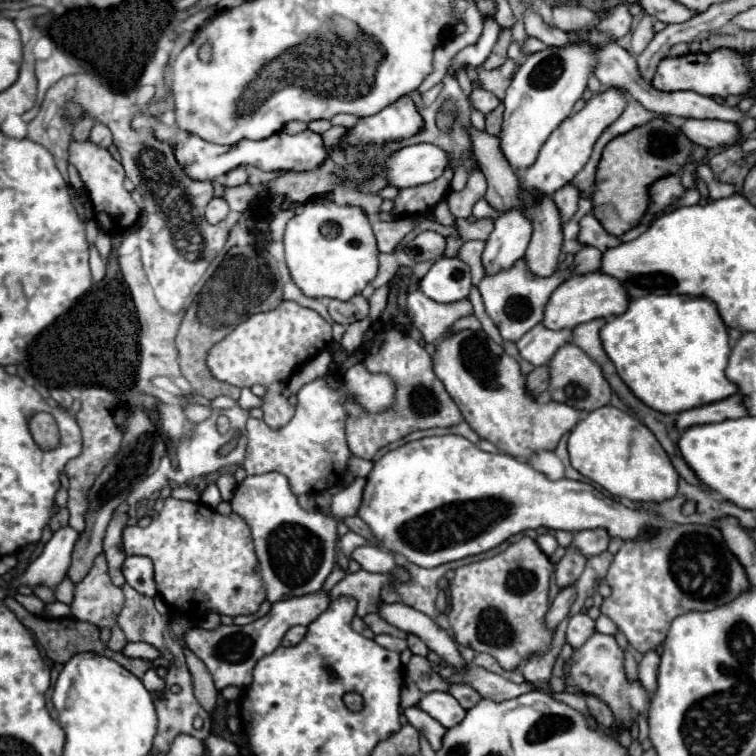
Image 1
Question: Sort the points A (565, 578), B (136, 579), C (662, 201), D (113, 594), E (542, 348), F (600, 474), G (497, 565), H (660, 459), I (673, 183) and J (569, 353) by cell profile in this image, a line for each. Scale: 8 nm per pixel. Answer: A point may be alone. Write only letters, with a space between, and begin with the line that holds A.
A
B
C I
D
E
F H
G
J

